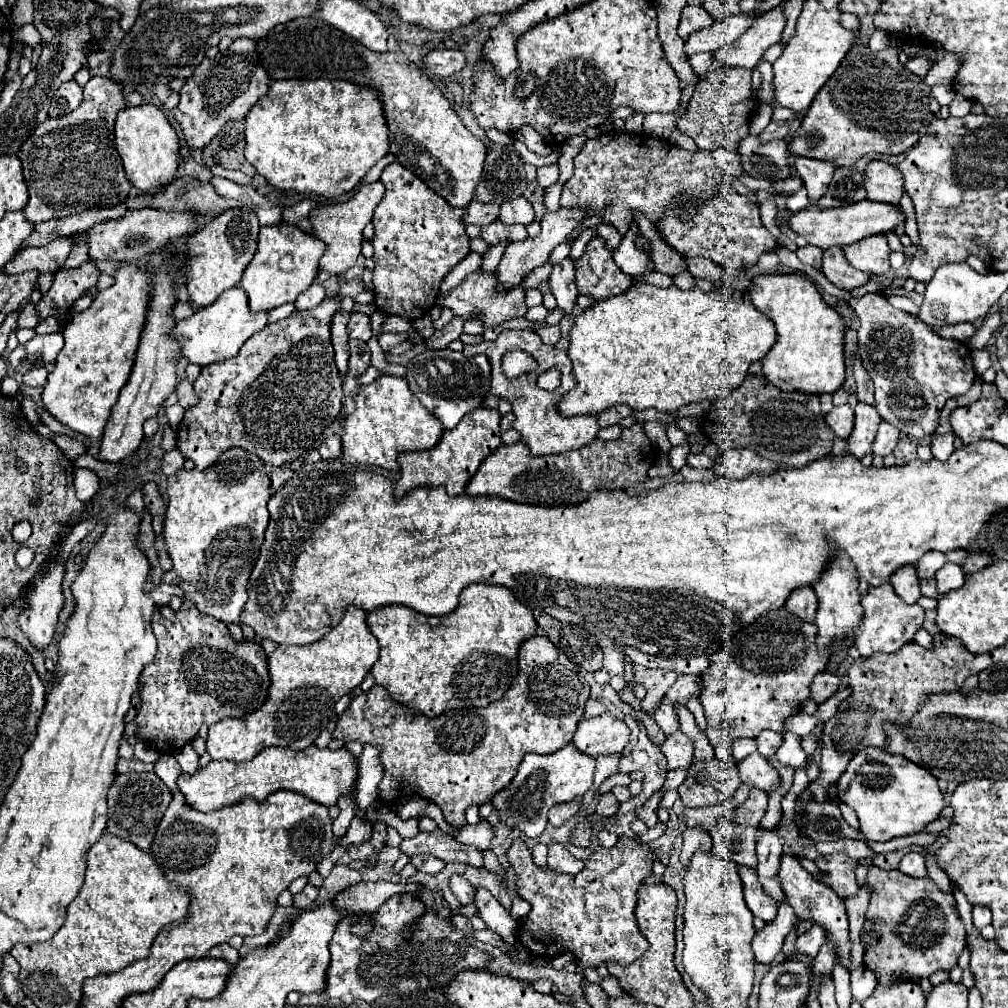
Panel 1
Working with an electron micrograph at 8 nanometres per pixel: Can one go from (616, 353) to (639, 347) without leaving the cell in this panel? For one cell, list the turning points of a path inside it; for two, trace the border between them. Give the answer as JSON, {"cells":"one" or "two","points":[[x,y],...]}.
{"cells":"one","points":[[630,355]]}

